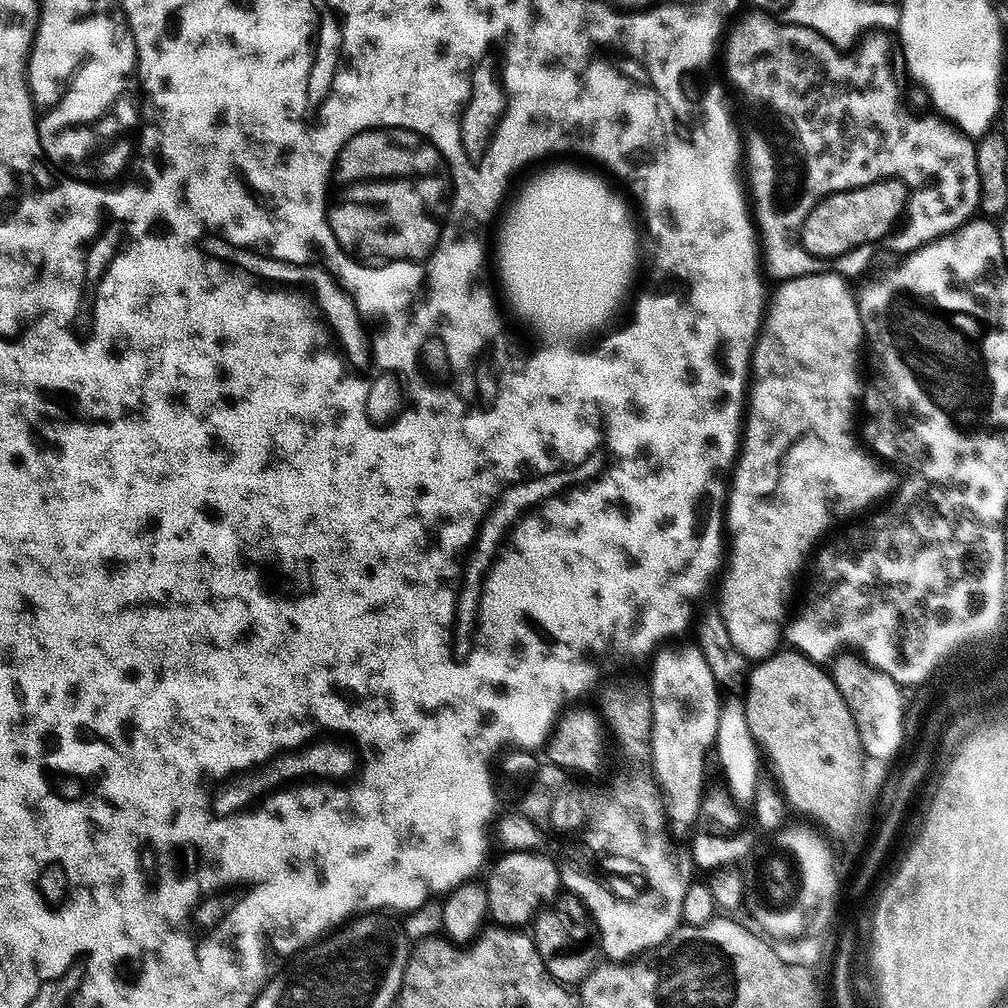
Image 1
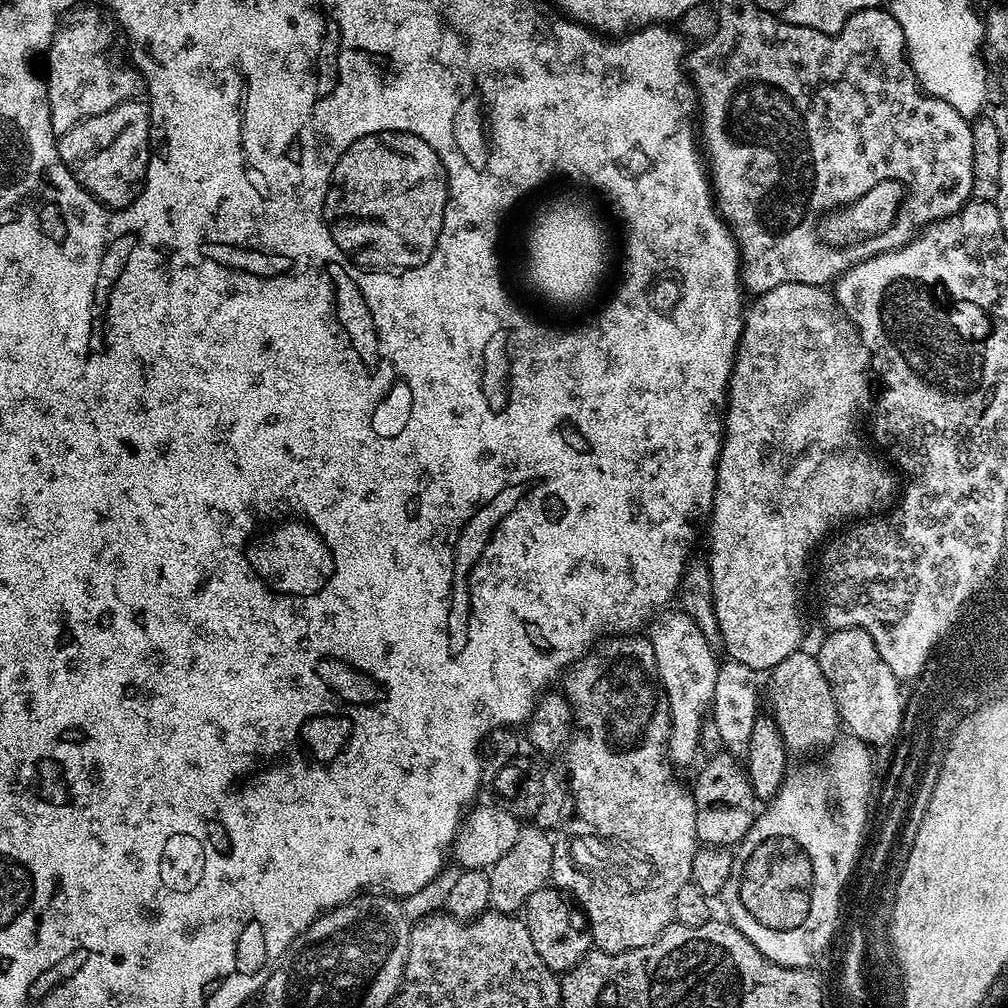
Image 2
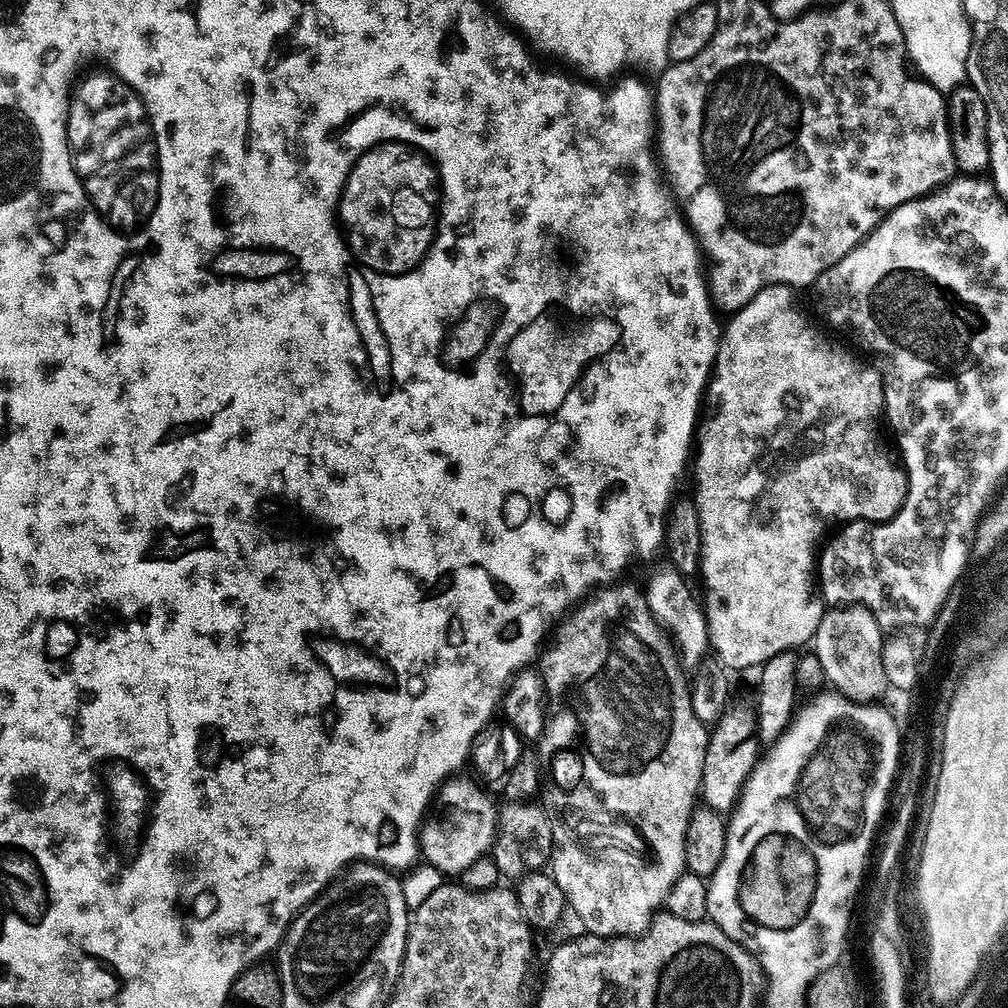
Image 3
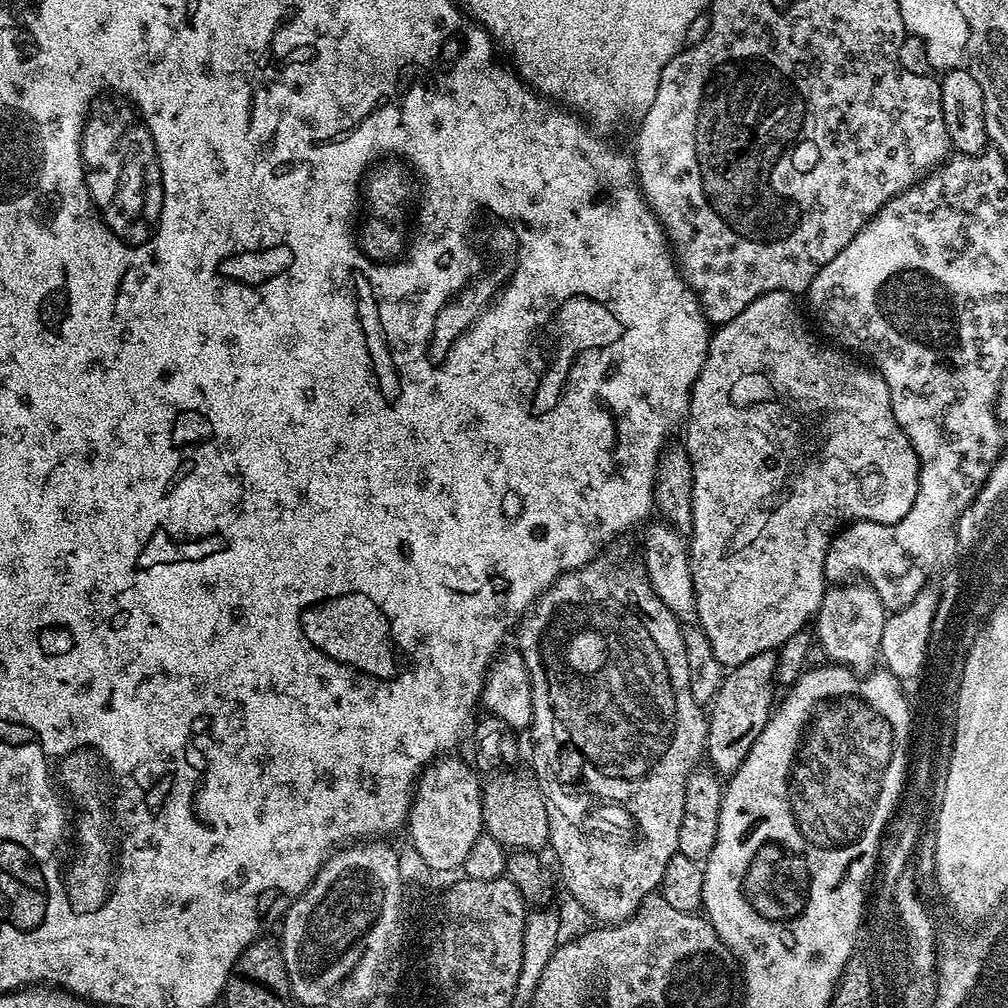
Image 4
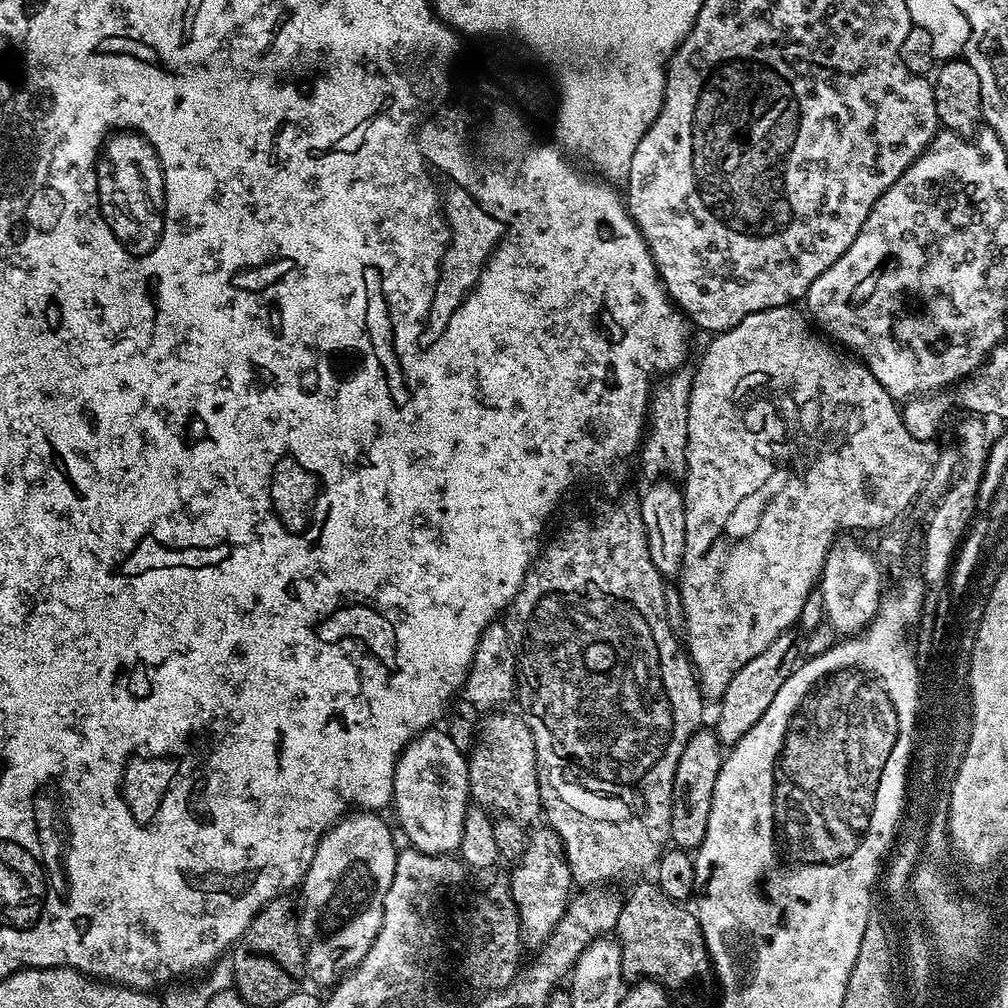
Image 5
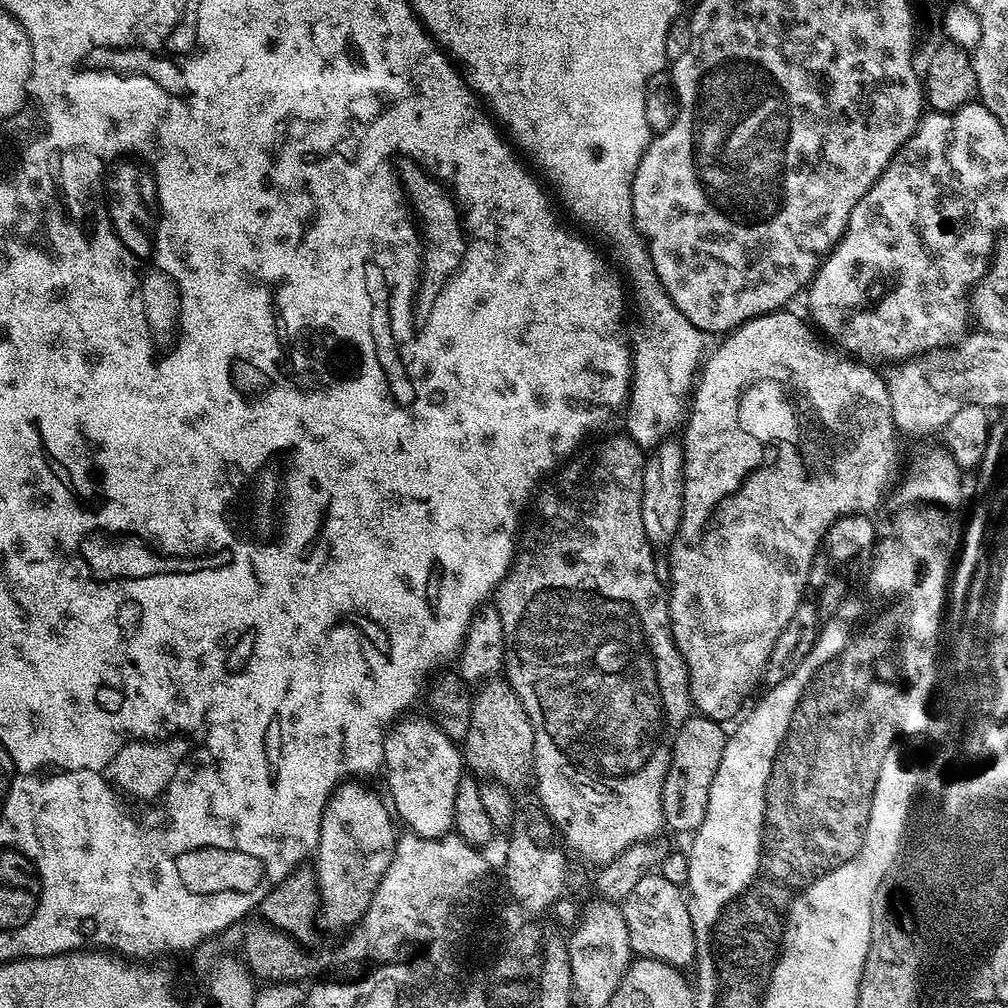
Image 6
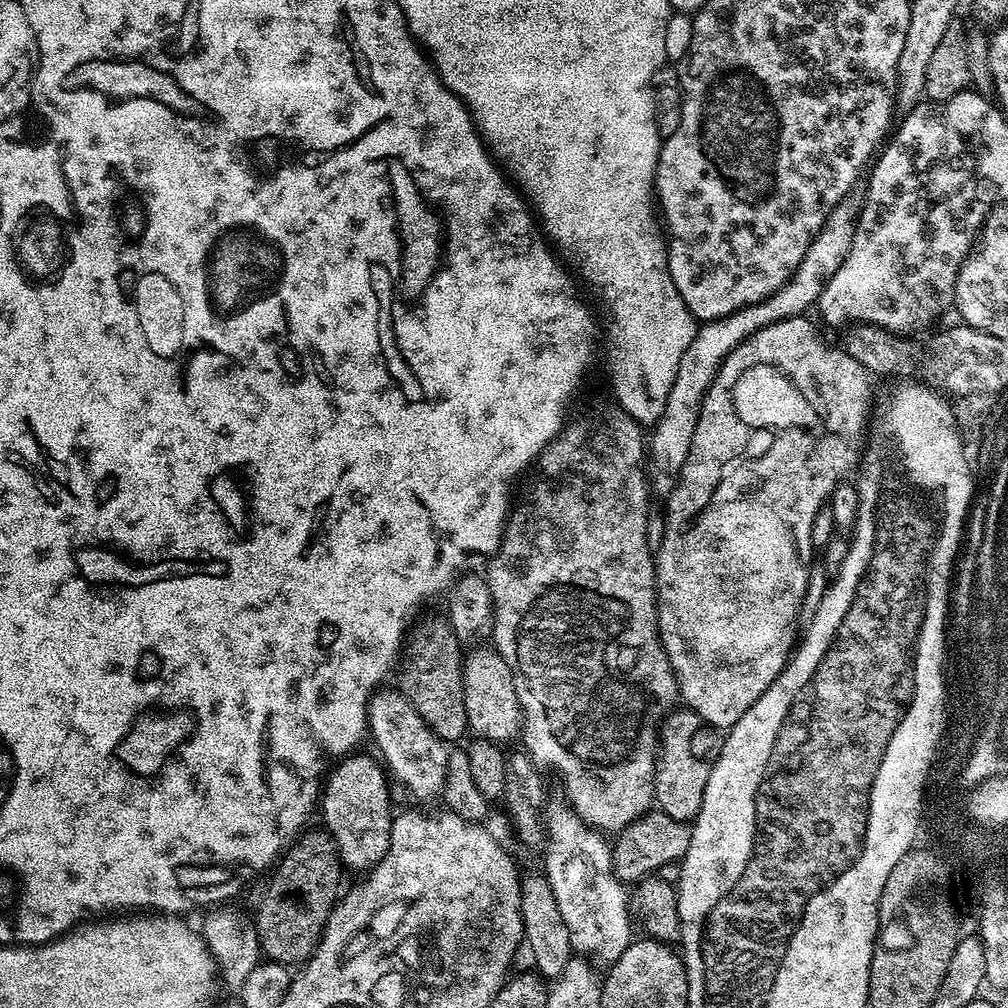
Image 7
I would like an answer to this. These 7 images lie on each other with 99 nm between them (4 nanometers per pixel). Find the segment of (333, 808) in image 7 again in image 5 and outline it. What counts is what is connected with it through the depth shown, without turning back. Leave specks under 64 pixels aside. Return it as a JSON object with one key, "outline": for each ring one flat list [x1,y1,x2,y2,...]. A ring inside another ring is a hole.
{"outline":[[356,810,341,816,318,842,314,862,310,862,310,870,303,878,304,901,298,904,298,927,304,945,304,967,307,975,320,984,335,986,353,972,366,958,384,924,384,899,396,877,398,847,387,822,380,816,383,815,372,810]]}

